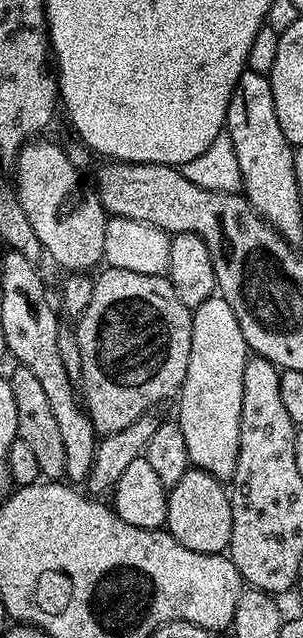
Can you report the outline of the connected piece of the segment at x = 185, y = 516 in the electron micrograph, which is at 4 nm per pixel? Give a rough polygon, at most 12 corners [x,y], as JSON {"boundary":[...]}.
{"boundary":[[190,466],[168,489],[164,527],[187,550],[224,553],[226,485]]}

